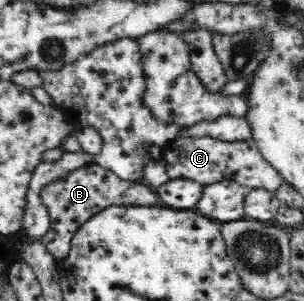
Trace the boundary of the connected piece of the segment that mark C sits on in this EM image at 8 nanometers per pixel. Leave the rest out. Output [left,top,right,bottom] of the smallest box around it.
[162,137,285,191]

